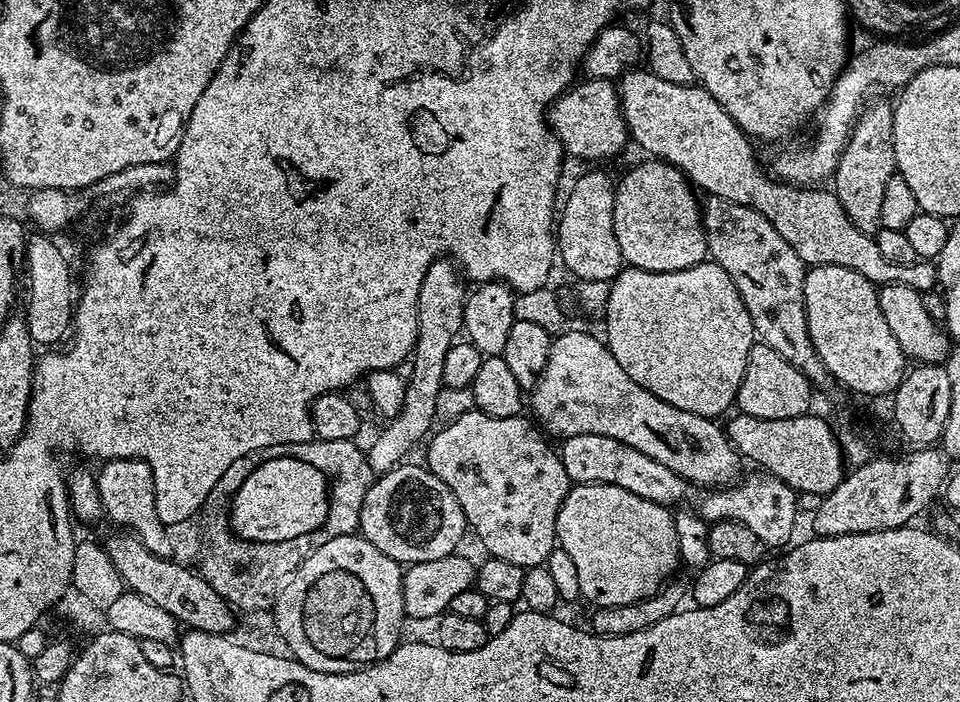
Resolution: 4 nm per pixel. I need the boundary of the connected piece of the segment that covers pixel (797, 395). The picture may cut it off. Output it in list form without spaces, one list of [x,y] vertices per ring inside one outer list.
[[[753,343],[746,358],[746,374],[742,374],[742,386],[738,386],[735,407],[743,415],[773,420],[774,418],[798,418],[809,415],[814,389],[809,380],[801,374],[782,354],[770,350],[770,346]]]

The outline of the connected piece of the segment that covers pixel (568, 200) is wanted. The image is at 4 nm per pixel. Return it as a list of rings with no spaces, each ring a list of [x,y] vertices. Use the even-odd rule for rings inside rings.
[[[588,172],[572,184],[568,197],[563,197],[558,219],[554,224],[559,263],[576,275],[577,281],[611,281],[625,267],[618,238],[614,238],[614,180],[604,172]]]

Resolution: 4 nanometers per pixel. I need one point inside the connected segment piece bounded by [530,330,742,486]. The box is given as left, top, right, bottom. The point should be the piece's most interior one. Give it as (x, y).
(582, 390)

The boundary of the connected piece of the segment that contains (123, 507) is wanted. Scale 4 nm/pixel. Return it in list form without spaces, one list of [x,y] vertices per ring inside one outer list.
[[[105,460],[99,465],[99,468],[100,472],[95,473],[96,485],[98,486],[98,494],[102,498],[102,506],[107,519],[109,521],[112,519],[114,523],[120,524],[116,526],[127,530],[131,535],[137,536],[142,542],[142,546],[146,546],[148,552],[153,552],[155,556],[171,557],[173,555],[172,540],[168,537],[169,529],[158,518],[154,474],[148,463],[144,460]]]

